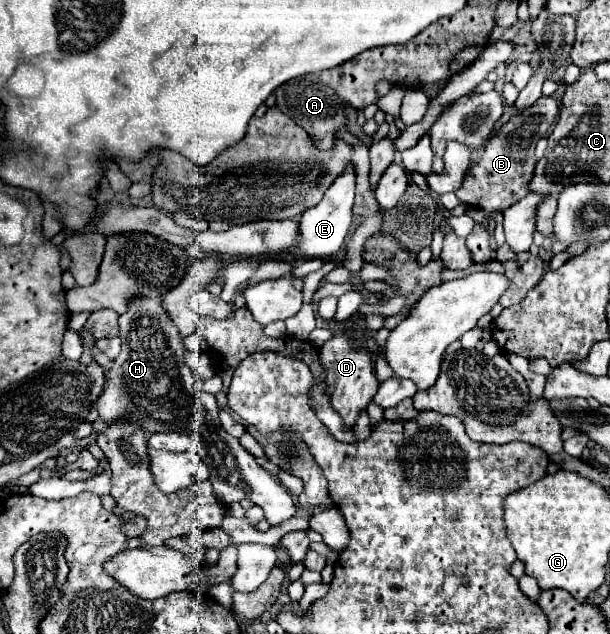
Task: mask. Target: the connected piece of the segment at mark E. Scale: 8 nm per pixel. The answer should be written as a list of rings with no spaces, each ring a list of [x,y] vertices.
[[[349,163],[345,167],[345,171],[341,171],[341,175],[327,189],[327,193],[323,195],[319,205],[315,205],[303,213],[303,217],[299,221],[301,237],[299,237],[299,243],[291,249],[291,253],[309,255],[309,257],[329,257],[329,255],[339,253],[345,243],[347,229],[353,221],[353,215],[351,215],[353,197],[355,197],[355,167]]]

